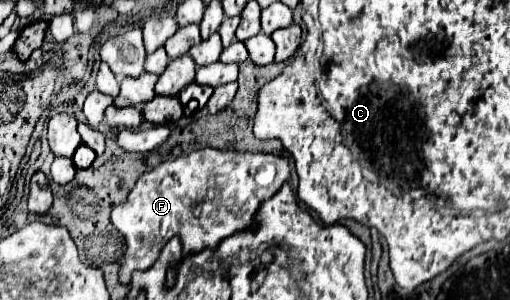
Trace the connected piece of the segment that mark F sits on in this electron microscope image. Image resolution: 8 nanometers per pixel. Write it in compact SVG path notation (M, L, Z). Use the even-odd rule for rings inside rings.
M206 147L156 165L136 181L126 203L112 209L112 223L122 231L128 245L120 281L128 283L136 269L150 269L174 235L182 239L186 253L194 253L202 251L202 247L216 247L240 229L252 229L252 217L258 205L270 199L288 179L286 156L240 153L232 149ZM264 165L274 169L268 187L256 181L256 173Z

